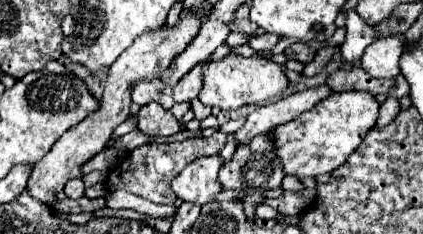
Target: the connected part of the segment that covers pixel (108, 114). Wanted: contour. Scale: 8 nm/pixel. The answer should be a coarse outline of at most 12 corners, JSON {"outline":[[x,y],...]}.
{"outline":[[199,20],[143,34],[109,68],[101,106],[45,154],[27,192],[51,206],[131,116],[133,86],[157,80]]}

